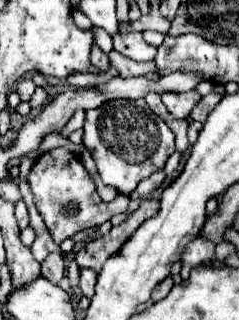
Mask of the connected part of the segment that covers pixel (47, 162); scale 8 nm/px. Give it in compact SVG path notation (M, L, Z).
M53 149L53 151L43 153L35 161L35 165L29 173L29 183L33 189L37 211L41 213L41 217L57 245L61 245L67 237L73 237L81 229L99 227L105 221L109 221L113 215L127 211L129 201L131 201L127 195L119 193L111 203L105 203L97 195L91 177L87 175L85 167L81 165L81 159L67 149Z

